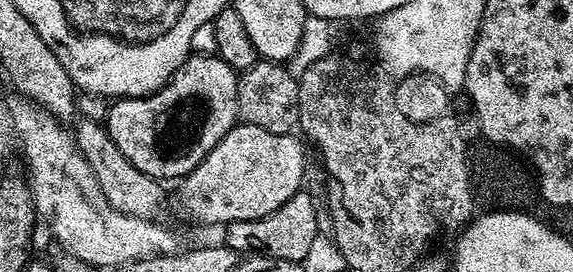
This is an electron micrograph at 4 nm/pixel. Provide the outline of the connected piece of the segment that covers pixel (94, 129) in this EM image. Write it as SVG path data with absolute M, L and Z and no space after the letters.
M80 118L76 119L75 141L79 152L91 164L91 172L95 172L95 180L99 180L99 188L107 204L127 216L156 219L156 214L165 202L165 194L161 191L162 183L139 172L139 168L135 168L135 164L131 164L131 160L127 160L119 148L115 148L115 140L111 140L108 129L102 123L100 126L93 118Z

